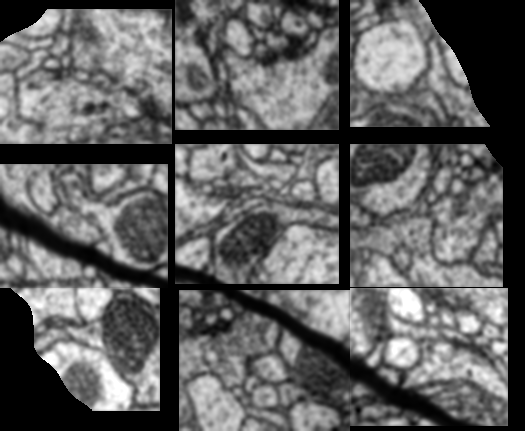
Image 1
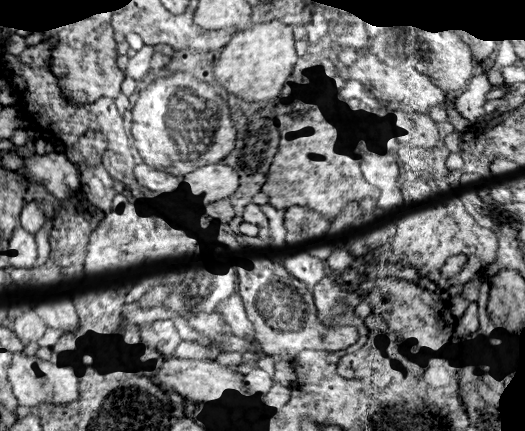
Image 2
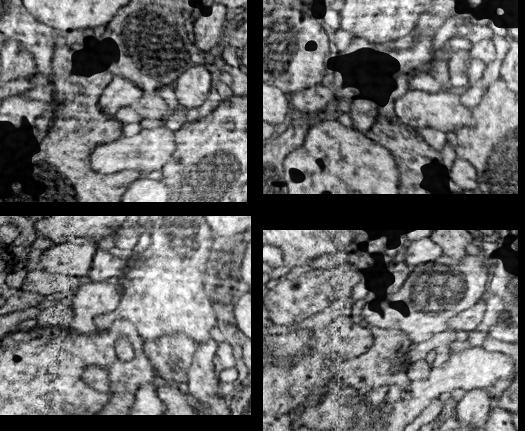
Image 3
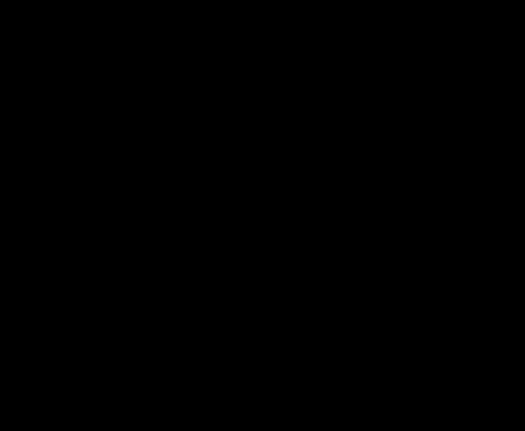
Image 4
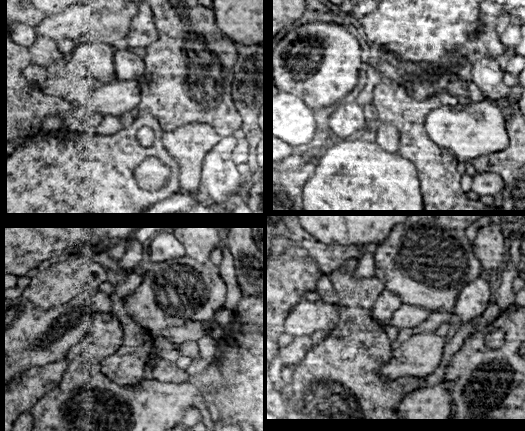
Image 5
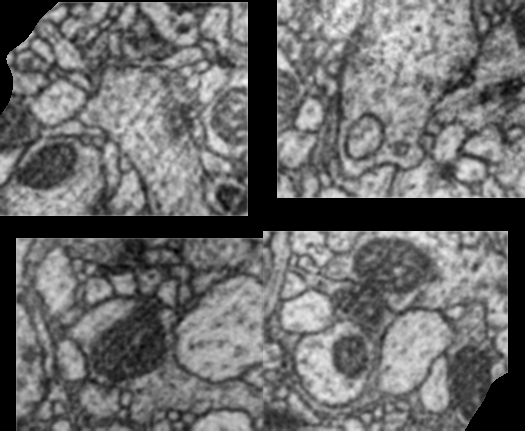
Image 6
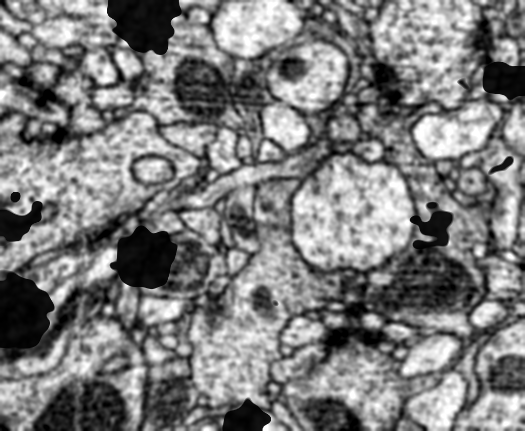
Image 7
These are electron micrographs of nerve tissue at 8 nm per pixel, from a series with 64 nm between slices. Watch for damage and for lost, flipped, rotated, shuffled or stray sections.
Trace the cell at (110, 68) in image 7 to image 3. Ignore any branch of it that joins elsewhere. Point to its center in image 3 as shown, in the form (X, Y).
(74, 257)

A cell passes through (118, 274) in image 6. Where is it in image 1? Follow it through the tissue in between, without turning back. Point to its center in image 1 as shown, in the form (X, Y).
(269, 368)

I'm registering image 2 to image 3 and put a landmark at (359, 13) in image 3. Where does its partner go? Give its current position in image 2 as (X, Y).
(106, 73)

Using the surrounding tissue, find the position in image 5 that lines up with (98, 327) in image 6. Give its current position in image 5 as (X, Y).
(432, 296)

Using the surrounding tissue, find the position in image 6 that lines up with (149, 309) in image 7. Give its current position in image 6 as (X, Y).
(228, 71)

